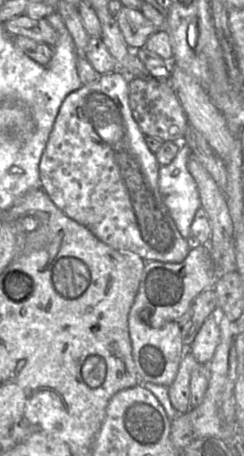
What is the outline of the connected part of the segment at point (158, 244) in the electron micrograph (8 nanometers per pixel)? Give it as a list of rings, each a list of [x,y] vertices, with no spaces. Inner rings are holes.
[[[120,70],[103,74],[98,81],[82,85],[78,90],[66,96],[61,104],[53,128],[48,137],[45,149],[39,163],[40,186],[67,217],[86,227],[99,240],[119,251],[130,251],[138,254],[146,262],[160,261],[167,263],[179,263],[183,261],[191,250],[191,243],[188,238],[183,237],[179,232],[171,214],[166,207],[159,190],[158,179],[160,165],[155,154],[150,151],[145,135],[132,116],[128,99],[128,84],[130,78]]]

